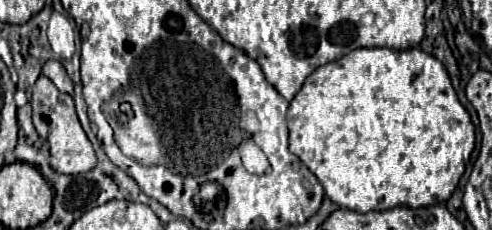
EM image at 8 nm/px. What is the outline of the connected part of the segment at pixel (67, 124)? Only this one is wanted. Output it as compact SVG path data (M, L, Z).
M40 75L36 85L32 87L32 119L37 133L48 141L50 147L48 163L52 165L52 169L56 169L58 173L78 175L92 171L96 167L96 153L78 121L72 97L68 93L60 93L54 87L54 83L44 75Z

